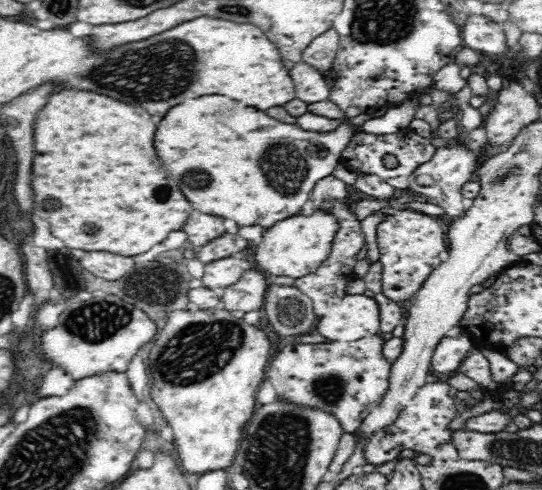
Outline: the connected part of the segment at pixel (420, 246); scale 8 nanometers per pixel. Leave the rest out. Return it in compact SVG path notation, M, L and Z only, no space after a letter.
M386 206L379 211L373 211L377 212L385 215L377 225L379 261L383 265L381 292L396 303L410 300L446 255L446 237L440 227L440 220L406 206Z

